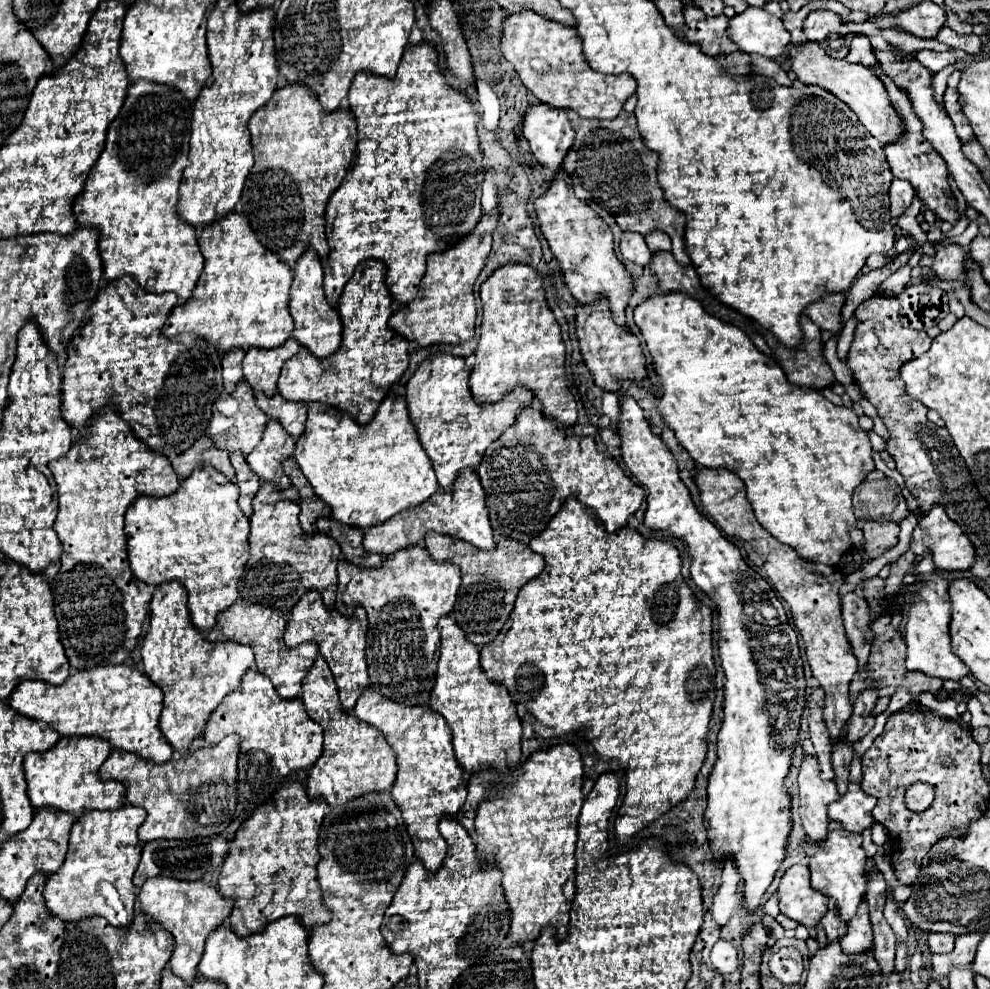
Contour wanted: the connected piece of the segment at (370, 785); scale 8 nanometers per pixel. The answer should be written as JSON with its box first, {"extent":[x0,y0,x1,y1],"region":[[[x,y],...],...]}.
{"extent":[300,656,396,808],"region":[[[322,656],[316,658],[312,670],[306,674],[300,698],[306,706],[308,716],[324,728],[324,752],[310,770],[306,784],[308,798],[314,800],[318,796],[324,796],[328,806],[334,808],[346,806],[346,802],[352,802],[354,798],[364,798],[372,792],[388,792],[396,778],[396,754],[388,746],[382,732],[370,728],[368,724],[342,710],[334,676]]]}

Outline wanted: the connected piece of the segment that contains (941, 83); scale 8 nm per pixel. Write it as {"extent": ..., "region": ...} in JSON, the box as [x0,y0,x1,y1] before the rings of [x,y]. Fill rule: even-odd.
{"extent":[932,64,956,106],"region":[[[956,64],[952,66],[946,66],[942,68],[940,72],[934,72],[932,74],[932,86],[934,86],[934,98],[938,98],[938,104],[942,106],[942,96],[944,96],[944,90],[946,90],[946,80],[948,76],[956,70]]]}

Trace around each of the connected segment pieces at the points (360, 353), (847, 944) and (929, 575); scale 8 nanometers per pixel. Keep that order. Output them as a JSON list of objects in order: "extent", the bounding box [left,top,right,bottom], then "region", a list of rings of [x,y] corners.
[{"extent":[278,260,408,426],"region":[[[366,260],[358,266],[338,302],[342,320],[340,350],[318,360],[314,354],[300,348],[300,352],[282,366],[278,378],[278,392],[282,398],[304,404],[330,404],[342,412],[350,412],[362,426],[374,418],[380,402],[408,368],[408,342],[388,328],[392,298],[384,286],[384,274],[384,264],[378,260]]]},{"extent":[840,900,872,954],"region":[[[862,900],[862,906],[858,906],[858,912],[848,922],[848,932],[840,938],[840,946],[844,952],[852,952],[852,954],[866,952],[872,946],[872,924],[870,924],[866,900]]]},{"extent":[906,552,968,680],"region":[[[930,552],[922,554],[920,560],[912,564],[912,576],[916,578],[916,592],[912,592],[912,606],[906,614],[906,668],[924,672],[928,676],[960,680],[968,674],[968,666],[952,652],[948,624],[950,624],[950,598],[948,598],[948,580],[934,570],[934,562]]]}]

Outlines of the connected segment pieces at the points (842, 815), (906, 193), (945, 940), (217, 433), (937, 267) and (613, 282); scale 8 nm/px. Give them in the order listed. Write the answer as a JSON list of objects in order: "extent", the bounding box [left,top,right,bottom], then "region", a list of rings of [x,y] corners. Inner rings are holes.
[{"extent":[828,780,876,832],"region":[[[850,780],[848,782],[848,792],[840,796],[836,802],[830,804],[828,816],[832,820],[842,822],[846,830],[852,832],[862,832],[864,828],[870,828],[874,824],[872,808],[876,806],[874,798],[870,798],[858,782]]]},{"extent":[890,178,914,218],"region":[[[894,178],[890,186],[890,214],[892,218],[898,218],[904,214],[904,210],[910,206],[914,198],[914,188],[910,186],[910,182],[902,182],[898,178]]]},{"extent":[928,934,954,954],"region":[[[928,934],[928,948],[932,954],[950,954],[954,950],[952,934]]]},{"extent":[206,382,268,456],"region":[[[240,382],[234,394],[222,394],[214,402],[214,414],[210,416],[210,422],[206,426],[206,436],[212,438],[218,450],[226,450],[226,452],[240,450],[244,456],[248,456],[260,442],[266,422],[268,422],[268,416],[256,406],[252,388],[246,382]]]},{"extent":[932,244,966,280],"region":[[[948,244],[944,252],[934,256],[932,270],[940,280],[956,280],[964,276],[964,258],[966,250],[960,244]]]},{"extent":[534,168,632,326],"region":[[[560,168],[548,184],[548,190],[534,200],[534,210],[540,222],[540,230],[550,244],[552,254],[560,262],[566,286],[580,304],[592,304],[606,296],[610,300],[610,310],[614,322],[626,326],[624,308],[632,294],[632,278],[624,264],[616,258],[612,230],[608,224],[584,202],[574,196],[572,178]]]}]

